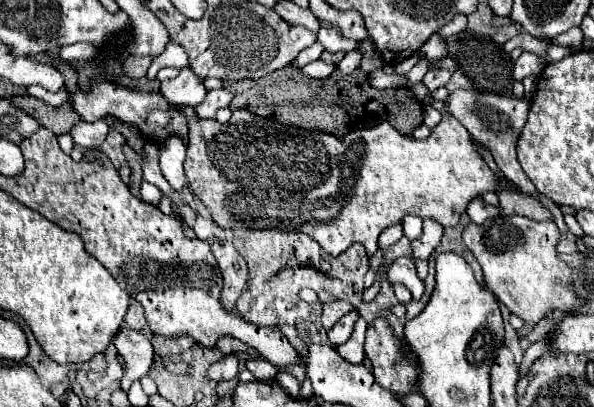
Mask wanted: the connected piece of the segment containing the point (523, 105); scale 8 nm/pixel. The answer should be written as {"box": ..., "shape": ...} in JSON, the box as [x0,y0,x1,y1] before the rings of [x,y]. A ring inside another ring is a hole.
{"box":[445,89,539,199],"shape":[[[457,89],[457,91],[449,93],[449,97],[445,101],[445,111],[447,111],[447,115],[455,117],[473,135],[473,139],[477,139],[479,143],[489,147],[497,167],[509,181],[513,181],[523,193],[537,199],[539,193],[537,193],[535,185],[531,183],[531,179],[521,171],[517,155],[515,155],[517,139],[523,133],[523,127],[527,123],[527,115],[529,115],[527,99],[515,97],[515,95],[507,97],[507,95],[495,95],[495,93],[477,93],[471,89]]]}

